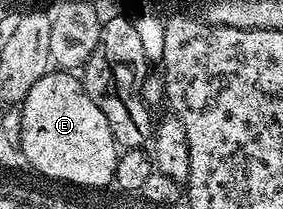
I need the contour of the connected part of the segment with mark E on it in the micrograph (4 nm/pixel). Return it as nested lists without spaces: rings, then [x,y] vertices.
[[[47,71],[28,91],[20,102],[17,140],[29,153],[31,161],[46,173],[58,174],[70,180],[89,182],[93,187],[110,185],[114,179],[120,146],[114,142],[112,127],[104,119],[104,111],[92,103],[85,88],[77,76],[70,71]]]

